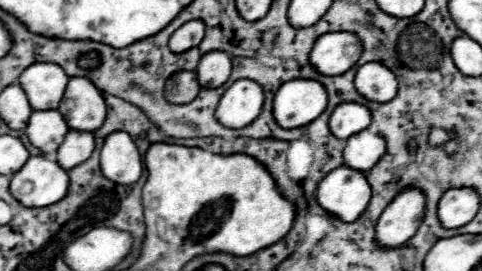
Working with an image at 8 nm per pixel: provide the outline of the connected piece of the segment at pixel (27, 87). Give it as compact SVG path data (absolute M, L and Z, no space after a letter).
M34 63L28 69L24 69L24 73L20 75L20 87L28 95L32 109L58 109L58 103L64 95L66 83L68 83L68 75L56 63Z

